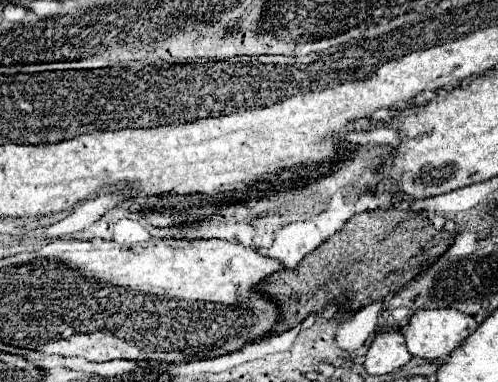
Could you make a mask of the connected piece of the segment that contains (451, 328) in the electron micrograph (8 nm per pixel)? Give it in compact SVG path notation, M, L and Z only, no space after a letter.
M423 309L417 311L409 325L403 329L403 335L407 339L407 349L413 357L421 357L421 359L437 359L437 357L445 357L449 355L455 347L459 347L473 331L477 331L479 323L475 321L475 317L465 315L457 309Z

